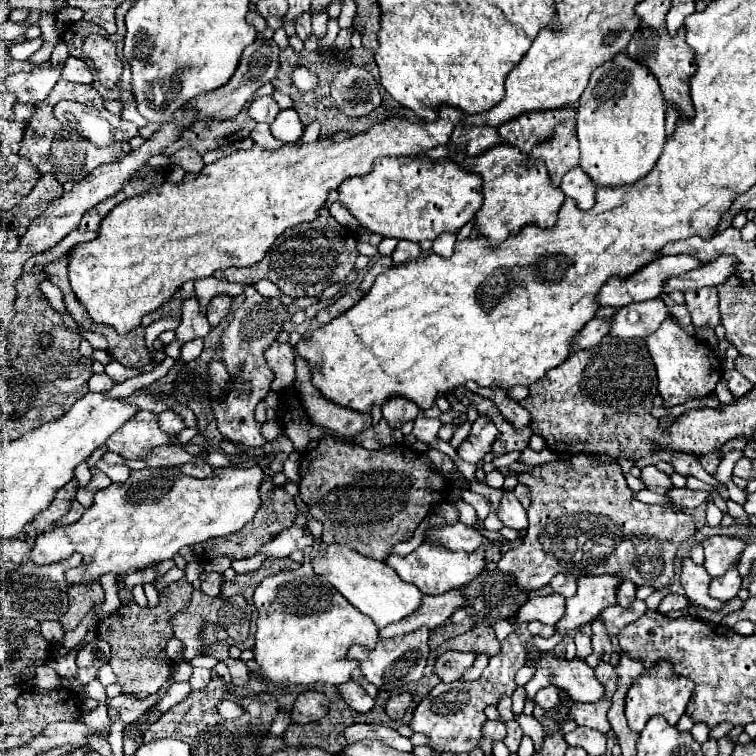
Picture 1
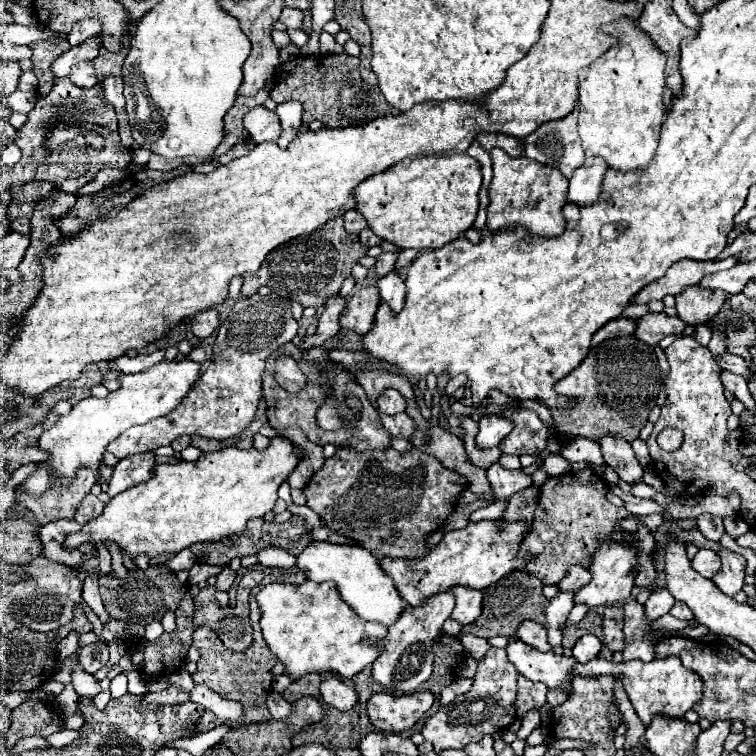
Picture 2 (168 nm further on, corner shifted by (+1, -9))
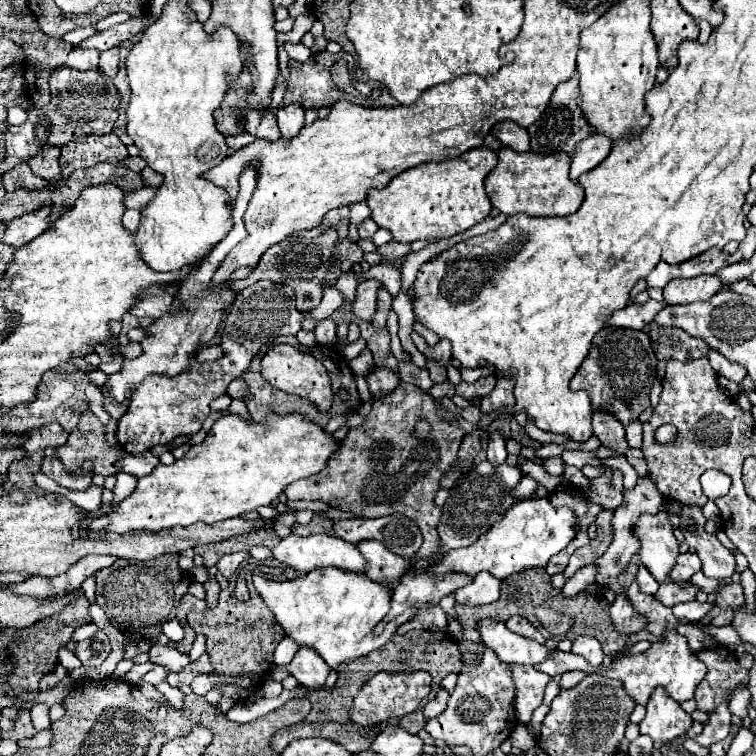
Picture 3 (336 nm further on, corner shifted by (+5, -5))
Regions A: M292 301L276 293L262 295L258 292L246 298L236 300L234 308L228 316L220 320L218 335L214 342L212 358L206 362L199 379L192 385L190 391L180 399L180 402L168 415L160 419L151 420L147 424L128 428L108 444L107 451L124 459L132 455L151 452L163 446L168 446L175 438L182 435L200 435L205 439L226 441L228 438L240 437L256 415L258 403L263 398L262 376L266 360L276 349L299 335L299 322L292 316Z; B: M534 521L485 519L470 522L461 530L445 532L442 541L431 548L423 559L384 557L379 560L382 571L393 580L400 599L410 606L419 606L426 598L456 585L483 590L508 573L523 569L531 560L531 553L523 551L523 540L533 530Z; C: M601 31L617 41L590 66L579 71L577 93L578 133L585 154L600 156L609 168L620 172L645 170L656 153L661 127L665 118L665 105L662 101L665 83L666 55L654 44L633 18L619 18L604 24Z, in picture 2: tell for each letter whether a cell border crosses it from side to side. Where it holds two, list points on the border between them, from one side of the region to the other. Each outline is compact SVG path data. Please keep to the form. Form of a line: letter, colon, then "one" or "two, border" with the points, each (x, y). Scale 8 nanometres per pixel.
A: one
B: one
C: one

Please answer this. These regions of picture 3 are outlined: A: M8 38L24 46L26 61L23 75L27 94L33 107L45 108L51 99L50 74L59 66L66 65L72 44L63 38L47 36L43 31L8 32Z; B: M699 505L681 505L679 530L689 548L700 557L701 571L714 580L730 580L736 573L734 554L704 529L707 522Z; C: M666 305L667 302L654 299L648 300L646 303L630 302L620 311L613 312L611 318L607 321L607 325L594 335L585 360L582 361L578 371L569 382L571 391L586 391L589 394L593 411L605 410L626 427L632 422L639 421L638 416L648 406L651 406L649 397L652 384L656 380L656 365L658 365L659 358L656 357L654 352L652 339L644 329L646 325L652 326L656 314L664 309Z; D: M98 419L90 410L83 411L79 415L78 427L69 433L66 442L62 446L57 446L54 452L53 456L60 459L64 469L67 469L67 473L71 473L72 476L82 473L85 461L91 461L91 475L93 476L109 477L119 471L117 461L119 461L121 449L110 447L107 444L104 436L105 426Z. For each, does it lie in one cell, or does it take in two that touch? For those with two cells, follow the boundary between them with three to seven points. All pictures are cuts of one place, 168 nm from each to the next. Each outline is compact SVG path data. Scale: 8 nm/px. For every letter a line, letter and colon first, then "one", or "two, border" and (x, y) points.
A: one
B: one
C: two, border (606, 325), (625, 327), (643, 330)
D: one

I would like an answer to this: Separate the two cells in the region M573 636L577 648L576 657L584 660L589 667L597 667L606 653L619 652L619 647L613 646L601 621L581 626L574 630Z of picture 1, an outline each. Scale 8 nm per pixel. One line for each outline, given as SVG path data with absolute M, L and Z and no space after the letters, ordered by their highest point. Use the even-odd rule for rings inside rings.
M593 621L592 628L592 652L584 659L586 665L595 668L603 656L607 653L619 652L619 647L614 647L611 638L601 621Z
M591 624L581 626L574 630L574 643L577 648L577 658L584 660L592 652L592 628Z

